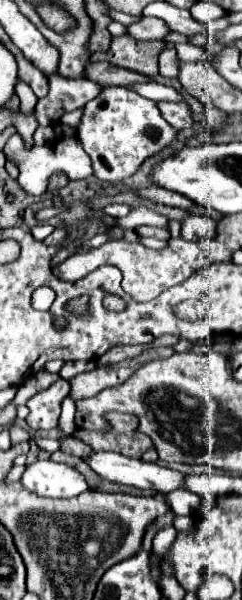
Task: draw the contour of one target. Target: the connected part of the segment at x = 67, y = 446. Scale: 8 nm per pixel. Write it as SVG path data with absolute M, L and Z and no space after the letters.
M74 436L72 438L66 438L62 440L62 452L68 452L68 454L74 454L78 458L84 458L88 452L92 452L88 446L84 446L80 440L76 440Z

